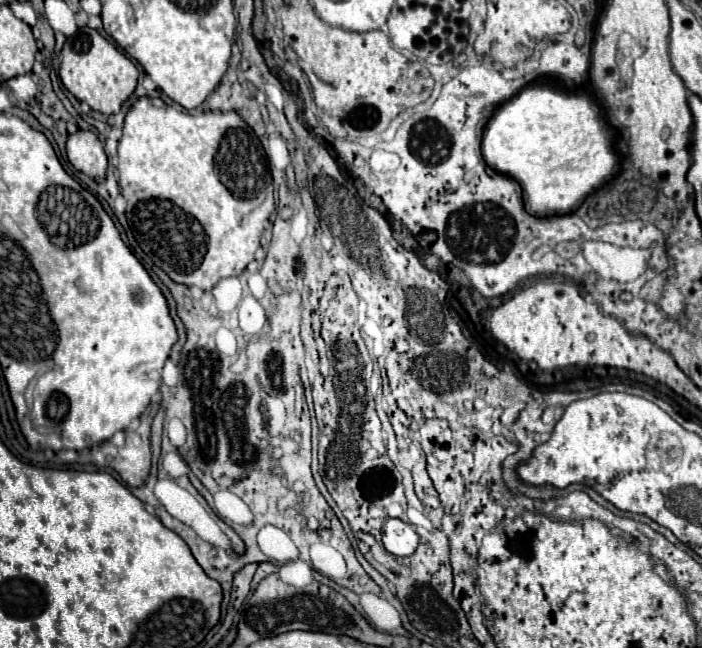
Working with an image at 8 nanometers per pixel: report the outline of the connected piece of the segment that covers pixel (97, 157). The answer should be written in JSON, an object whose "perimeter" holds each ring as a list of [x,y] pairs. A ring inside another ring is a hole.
{"perimeter":[[[79,130],[67,140],[67,158],[83,174],[91,178],[105,178],[107,154],[101,140],[91,130]]]}

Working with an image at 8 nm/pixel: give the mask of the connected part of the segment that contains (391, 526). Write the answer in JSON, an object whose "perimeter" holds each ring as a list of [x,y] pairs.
{"perimeter":[[[389,518],[383,524],[383,546],[393,556],[411,556],[419,544],[415,528],[403,520]]]}

